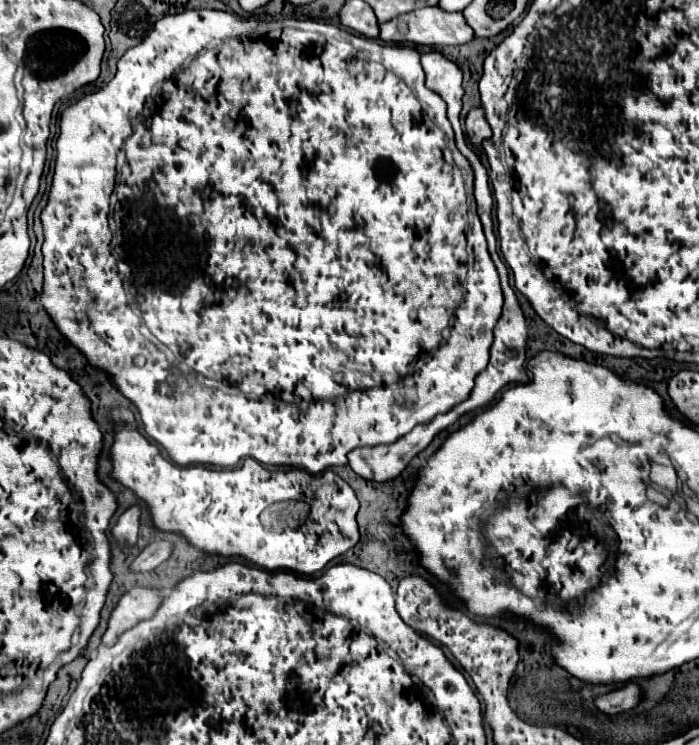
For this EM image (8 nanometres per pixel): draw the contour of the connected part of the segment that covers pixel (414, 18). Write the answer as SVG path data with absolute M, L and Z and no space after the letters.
M422 7L406 15L400 15L388 23L382 23L378 37L386 43L416 43L438 47L438 45L464 45L474 39L474 33L464 21L462 13L446 13L438 7Z

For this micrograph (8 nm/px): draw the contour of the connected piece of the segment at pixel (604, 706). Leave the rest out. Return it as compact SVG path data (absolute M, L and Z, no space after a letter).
M630 683L624 689L610 691L610 693L602 695L602 697L596 697L594 699L594 707L600 713L616 715L616 713L628 711L628 709L634 709L638 705L638 701L640 701L640 689L634 683Z

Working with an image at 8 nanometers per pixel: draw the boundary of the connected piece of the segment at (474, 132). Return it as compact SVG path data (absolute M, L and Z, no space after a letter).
M480 107L472 109L468 113L466 123L464 123L464 133L472 145L482 145L482 141L486 137L490 137L490 127L488 127L488 123L484 119L484 111Z

